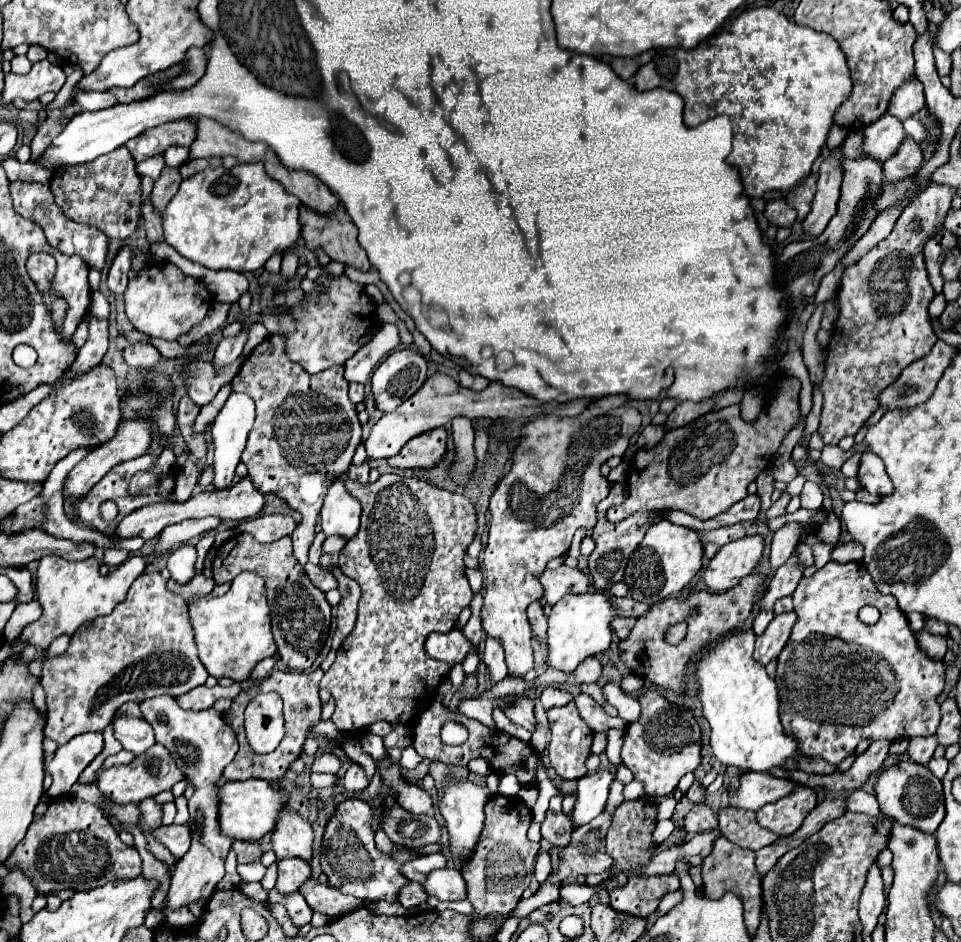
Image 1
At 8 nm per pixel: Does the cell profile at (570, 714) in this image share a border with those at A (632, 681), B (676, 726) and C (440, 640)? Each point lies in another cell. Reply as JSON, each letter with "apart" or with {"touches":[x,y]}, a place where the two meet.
{"A":"apart","B":"apart","C":"apart"}

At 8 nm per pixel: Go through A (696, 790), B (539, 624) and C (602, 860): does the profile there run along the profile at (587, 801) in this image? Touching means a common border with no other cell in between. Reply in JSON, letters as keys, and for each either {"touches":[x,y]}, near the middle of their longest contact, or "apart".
{"A":"apart","B":"apart","C":{"touches":[603,808]}}

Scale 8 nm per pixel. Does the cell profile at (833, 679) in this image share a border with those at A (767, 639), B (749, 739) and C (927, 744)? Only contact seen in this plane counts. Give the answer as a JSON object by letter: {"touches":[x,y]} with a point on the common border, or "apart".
{"A":{"touches":[790,633]},"B":{"touches":[781,722]},"C":{"touches":[921,736]}}

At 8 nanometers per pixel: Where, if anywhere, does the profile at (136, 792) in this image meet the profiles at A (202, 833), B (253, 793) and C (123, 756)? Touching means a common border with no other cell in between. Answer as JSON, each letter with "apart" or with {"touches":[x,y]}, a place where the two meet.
{"A":{"touches":[171,757]},"B":"apart","C":{"touches":[116,765]}}

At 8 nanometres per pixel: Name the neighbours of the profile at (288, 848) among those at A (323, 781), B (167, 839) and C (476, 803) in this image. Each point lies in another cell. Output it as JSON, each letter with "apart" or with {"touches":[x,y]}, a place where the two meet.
{"A":"apart","B":"apart","C":"apart"}

